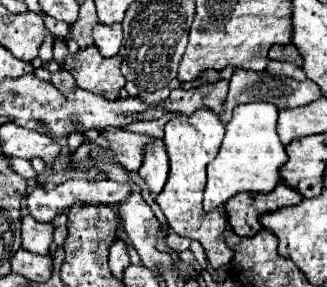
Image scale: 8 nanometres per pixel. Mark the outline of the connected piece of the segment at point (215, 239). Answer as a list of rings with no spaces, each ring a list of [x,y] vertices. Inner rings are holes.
[[[208,109],[196,111],[190,117],[178,115],[172,117],[166,123],[166,135],[164,143],[170,155],[170,175],[162,189],[162,193],[156,197],[156,203],[164,211],[164,217],[168,219],[168,227],[186,239],[196,239],[204,247],[206,259],[214,269],[220,269],[228,265],[234,257],[234,253],[224,243],[224,229],[226,229],[226,215],[224,211],[216,209],[210,213],[204,213],[202,209],[202,195],[206,187],[206,165],[218,155],[220,143],[224,137],[224,125],[220,123],[218,115],[210,113]]]

